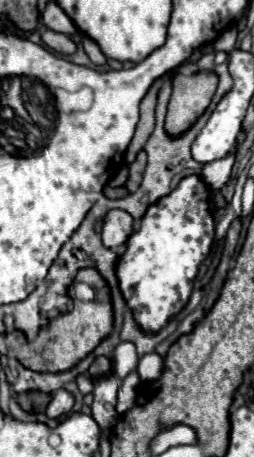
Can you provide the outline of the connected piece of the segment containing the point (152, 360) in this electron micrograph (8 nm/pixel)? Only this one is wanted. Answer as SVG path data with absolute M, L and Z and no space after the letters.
M152 352L152 354L146 354L140 358L140 364L138 364L138 374L140 374L140 380L144 382L152 382L156 378L160 378L164 370L164 360Z

